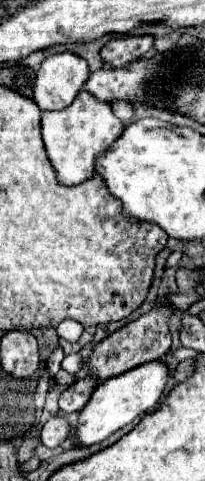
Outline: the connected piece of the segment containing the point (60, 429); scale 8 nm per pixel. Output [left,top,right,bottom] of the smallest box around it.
[42,415,70,447]

